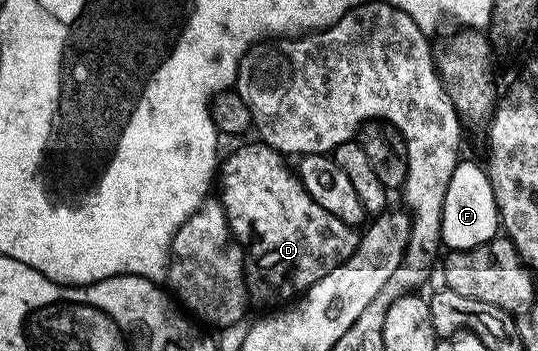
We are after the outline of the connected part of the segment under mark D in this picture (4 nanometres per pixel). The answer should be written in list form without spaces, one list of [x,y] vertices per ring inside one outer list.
[[[265,144],[241,145],[226,161],[224,158],[219,173],[219,200],[225,208],[229,232],[236,240],[237,237],[241,240],[239,245],[245,256],[245,288],[256,304],[258,301],[261,305],[272,307],[292,302],[312,285],[319,283],[323,275],[335,271],[335,267],[342,265],[356,251],[359,240],[358,230],[354,226],[323,211],[323,207],[319,207],[319,203],[307,195],[290,166],[289,169],[285,166],[285,161],[282,154]]]

